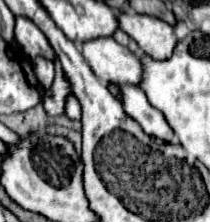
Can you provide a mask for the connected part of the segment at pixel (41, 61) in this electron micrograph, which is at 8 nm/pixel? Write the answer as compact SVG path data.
M36 56L32 60L32 68L34 68L34 74L38 76L38 82L42 84L42 88L50 88L52 86L52 80L54 80L54 64L44 58L44 56Z

